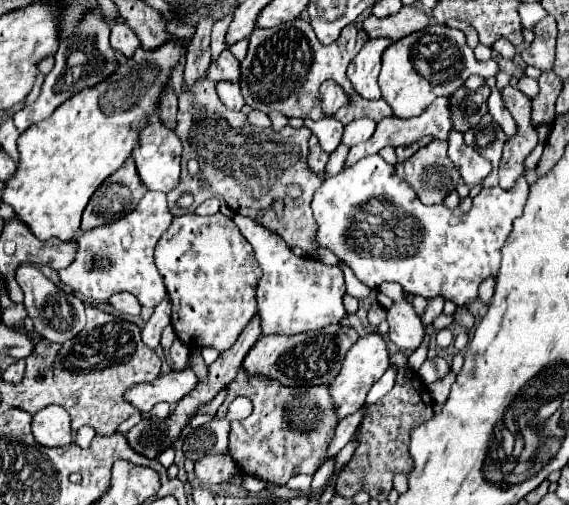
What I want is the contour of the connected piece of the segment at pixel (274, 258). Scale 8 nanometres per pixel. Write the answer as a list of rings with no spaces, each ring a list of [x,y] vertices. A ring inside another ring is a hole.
[[[235,214],[235,224],[239,226],[243,238],[253,246],[255,258],[263,268],[263,276],[257,286],[257,302],[259,302],[259,318],[261,332],[269,334],[301,334],[309,330],[319,330],[329,324],[339,324],[349,314],[343,306],[345,296],[345,280],[343,268],[327,266],[315,258],[297,258],[291,248],[267,228],[251,222],[251,218],[243,218]],[[275,270],[281,280],[275,280]]]

